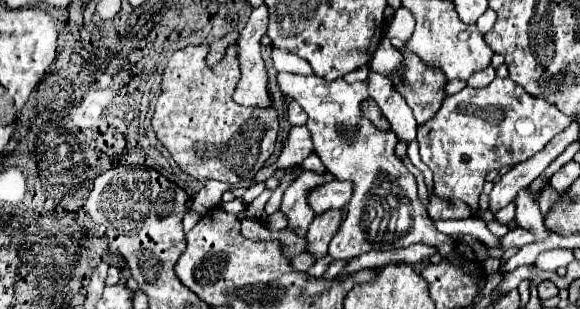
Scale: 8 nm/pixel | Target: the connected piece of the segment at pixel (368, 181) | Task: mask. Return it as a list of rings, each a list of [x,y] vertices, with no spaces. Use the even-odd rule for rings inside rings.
[[[279,73],[277,83],[285,95],[295,99],[309,115],[307,129],[311,133],[315,153],[321,157],[327,171],[335,175],[339,181],[351,181],[353,183],[353,197],[347,205],[345,221],[341,223],[339,231],[329,243],[329,255],[333,259],[347,259],[357,257],[361,253],[379,249],[397,249],[397,247],[409,247],[413,243],[427,243],[439,251],[447,261],[451,261],[461,271],[467,271],[479,285],[479,293],[485,289],[485,271],[483,263],[469,261],[457,251],[457,241],[449,235],[443,235],[435,229],[433,221],[425,215],[419,199],[417,199],[417,181],[415,175],[405,169],[401,159],[395,155],[397,135],[387,129],[379,131],[371,121],[365,119],[361,103],[365,103],[369,97],[367,93],[367,81],[347,83],[345,79],[325,81],[317,75],[293,75],[293,73]],[[383,181],[393,183],[397,189],[397,207],[391,207],[387,201],[389,191],[381,189],[379,185]]]

